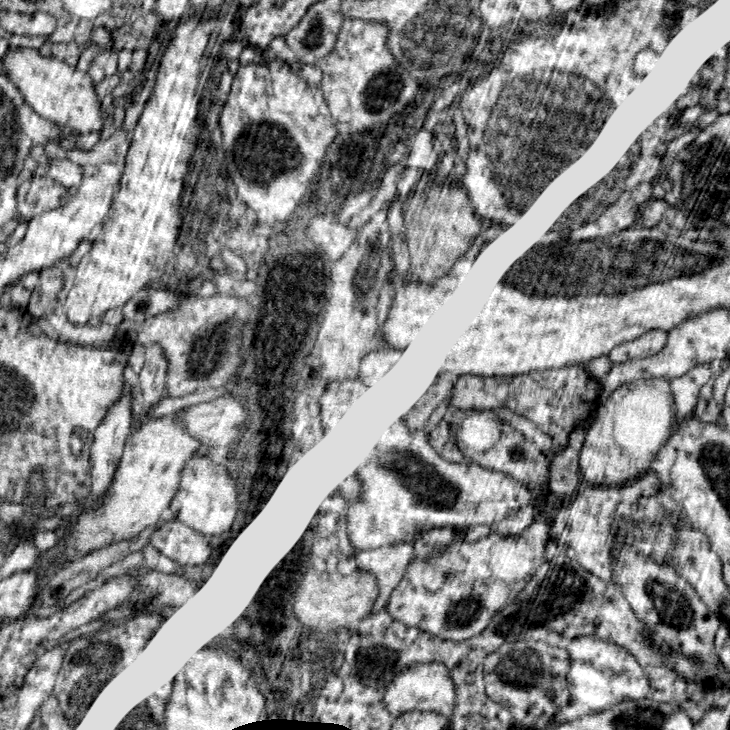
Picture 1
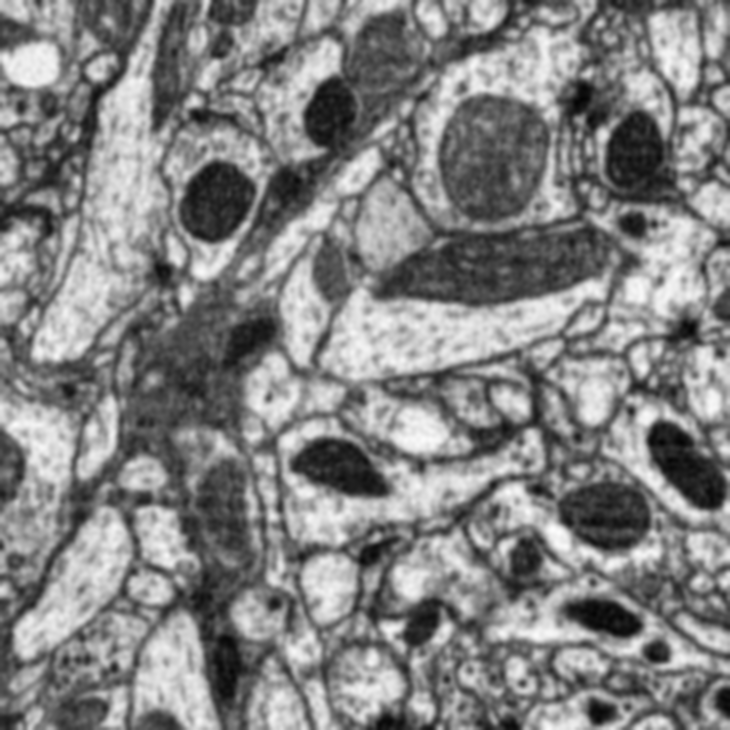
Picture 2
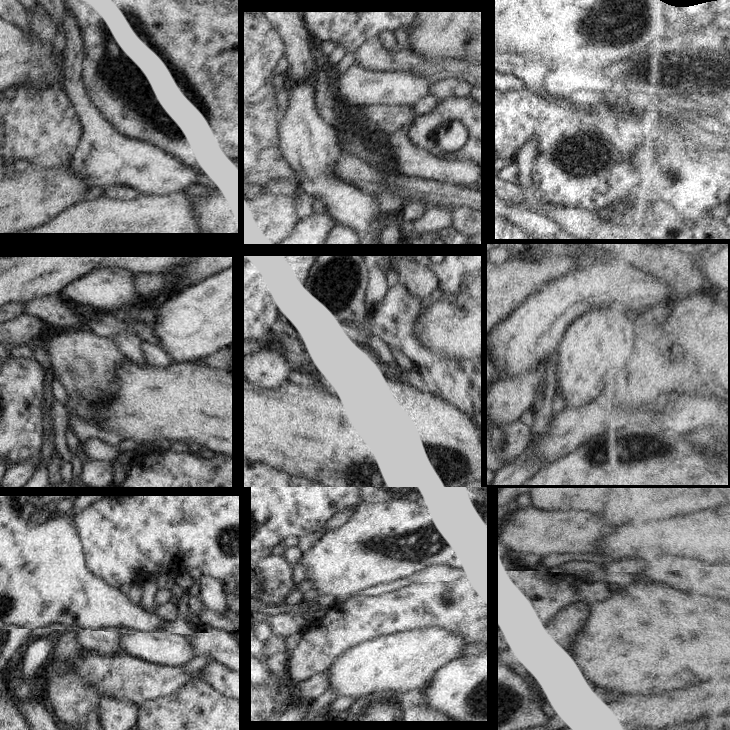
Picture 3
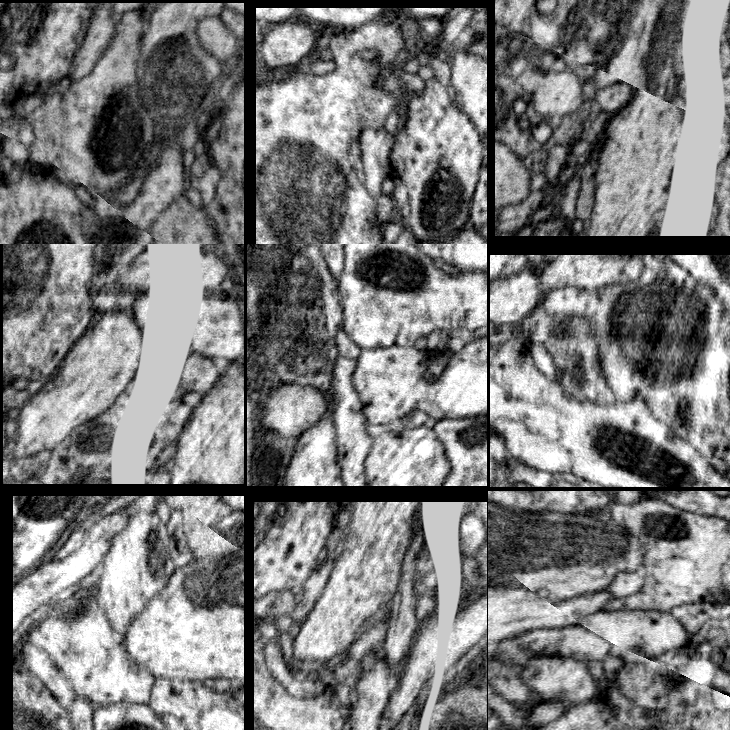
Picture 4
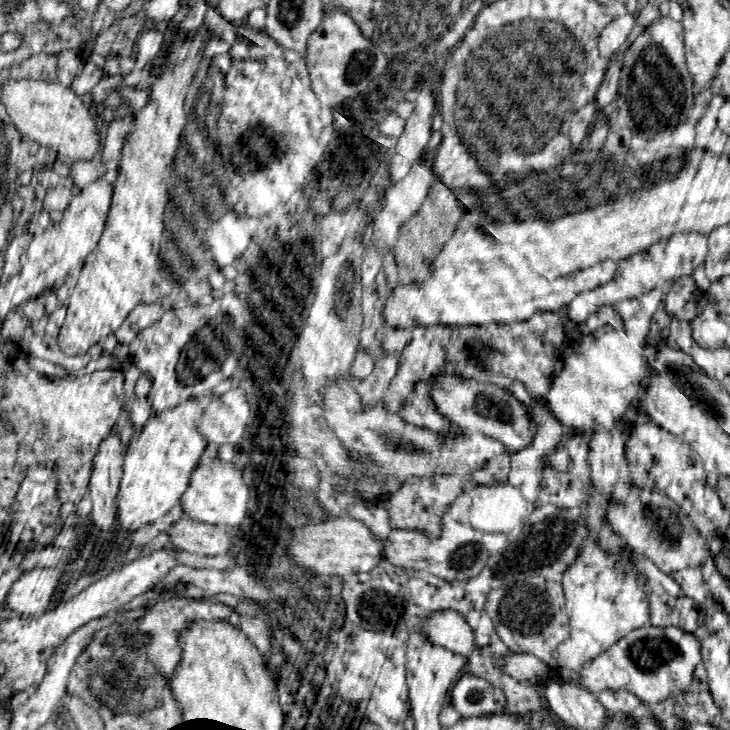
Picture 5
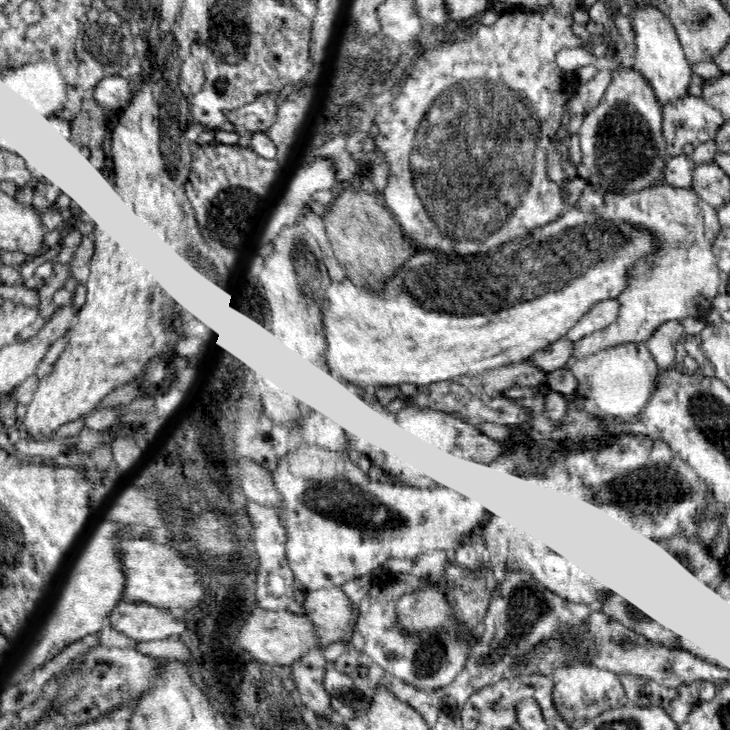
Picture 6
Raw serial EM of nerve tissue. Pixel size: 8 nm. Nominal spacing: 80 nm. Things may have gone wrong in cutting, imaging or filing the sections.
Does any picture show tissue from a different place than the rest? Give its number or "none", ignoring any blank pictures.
3

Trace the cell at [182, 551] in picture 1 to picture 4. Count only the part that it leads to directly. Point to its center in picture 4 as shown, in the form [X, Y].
[199, 375]

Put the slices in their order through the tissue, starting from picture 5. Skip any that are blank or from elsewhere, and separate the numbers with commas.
5, 1, 6, 2, 4

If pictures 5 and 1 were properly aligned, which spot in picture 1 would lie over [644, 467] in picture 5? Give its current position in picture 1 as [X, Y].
[654, 543]

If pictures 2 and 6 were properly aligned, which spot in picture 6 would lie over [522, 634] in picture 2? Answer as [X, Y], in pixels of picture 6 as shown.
[530, 673]

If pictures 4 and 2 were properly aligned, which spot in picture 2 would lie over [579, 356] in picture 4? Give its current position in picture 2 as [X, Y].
[527, 537]

